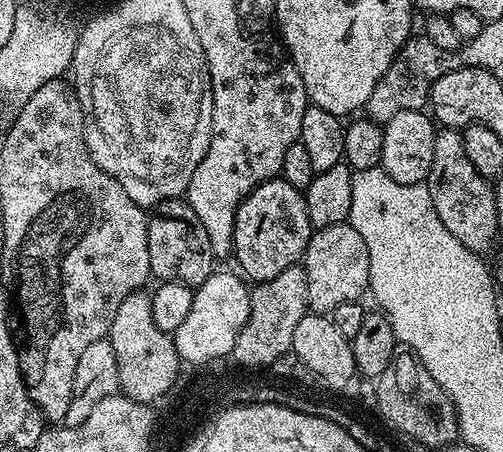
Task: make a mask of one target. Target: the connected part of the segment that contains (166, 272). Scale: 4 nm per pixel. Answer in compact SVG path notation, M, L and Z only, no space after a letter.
M170 198L150 211L147 220L147 239L152 279L159 282L180 282L194 288L202 284L216 269L217 259L211 253L209 236L205 236L205 228L201 220L197 220L197 212L193 212L193 208L183 198Z

